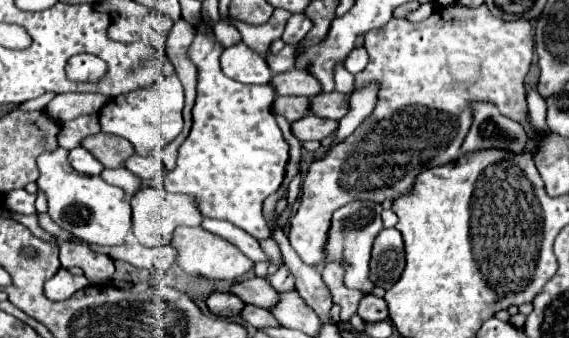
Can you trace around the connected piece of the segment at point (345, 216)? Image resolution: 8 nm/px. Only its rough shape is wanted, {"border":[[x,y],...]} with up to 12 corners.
{"border":[[381,204],[335,210],[327,260],[345,264],[345,286],[371,292],[369,256],[383,230]]}

